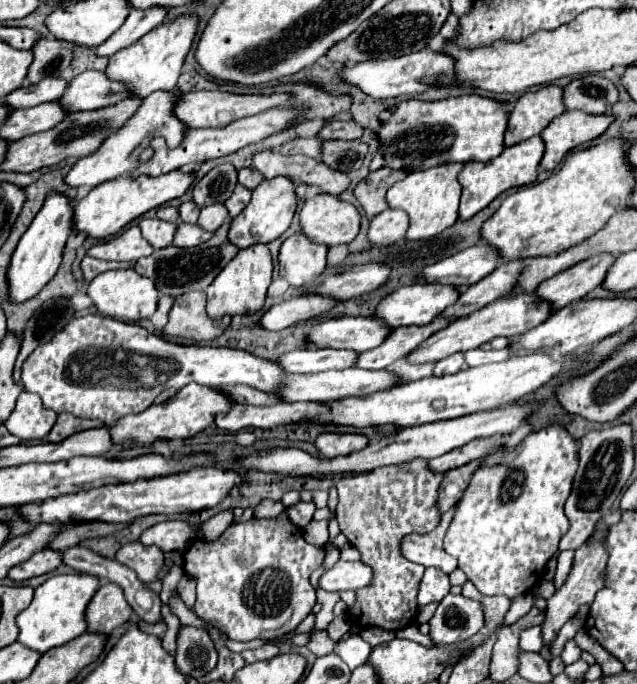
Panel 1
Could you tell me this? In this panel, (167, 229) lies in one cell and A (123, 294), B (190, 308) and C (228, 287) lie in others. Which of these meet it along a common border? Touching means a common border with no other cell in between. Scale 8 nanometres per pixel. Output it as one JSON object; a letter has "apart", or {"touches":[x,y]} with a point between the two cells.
{"A":"apart","B":"apart","C":"apart"}

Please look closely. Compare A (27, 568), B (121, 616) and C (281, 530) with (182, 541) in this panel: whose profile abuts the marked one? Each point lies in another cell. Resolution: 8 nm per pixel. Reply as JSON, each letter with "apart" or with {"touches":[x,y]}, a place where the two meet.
{"A":"apart","B":"apart","C":{"touches":[189,544]}}

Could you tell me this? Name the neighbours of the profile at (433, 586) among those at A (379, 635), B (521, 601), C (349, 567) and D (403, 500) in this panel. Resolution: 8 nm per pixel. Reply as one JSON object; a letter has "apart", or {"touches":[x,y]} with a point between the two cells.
{"A":"apart","B":"apart","C":"apart","D":{"touches":[418,588]}}

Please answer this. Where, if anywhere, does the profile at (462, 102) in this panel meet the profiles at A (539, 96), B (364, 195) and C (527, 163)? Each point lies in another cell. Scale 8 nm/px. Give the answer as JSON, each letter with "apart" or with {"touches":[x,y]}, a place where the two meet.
{"A":{"touches":[505,130]},"B":{"touches":[395,170]},"C":{"touches":[484,161]}}

